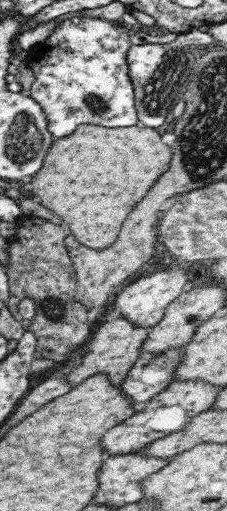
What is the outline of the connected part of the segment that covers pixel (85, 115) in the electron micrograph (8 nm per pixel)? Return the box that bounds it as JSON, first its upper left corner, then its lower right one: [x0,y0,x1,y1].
[26,17,141,139]

